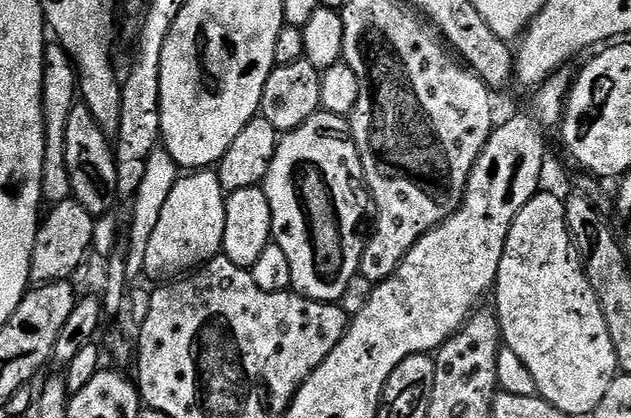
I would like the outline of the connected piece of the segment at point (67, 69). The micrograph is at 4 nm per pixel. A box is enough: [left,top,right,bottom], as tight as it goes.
[42,42,78,205]

